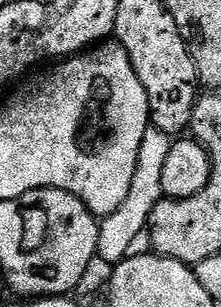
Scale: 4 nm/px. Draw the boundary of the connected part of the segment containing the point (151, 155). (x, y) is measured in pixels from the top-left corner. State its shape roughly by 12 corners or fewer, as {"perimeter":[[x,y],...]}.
{"perimeter":[[149,125],[126,200],[100,222],[97,259],[133,253],[164,197],[173,135]]}

